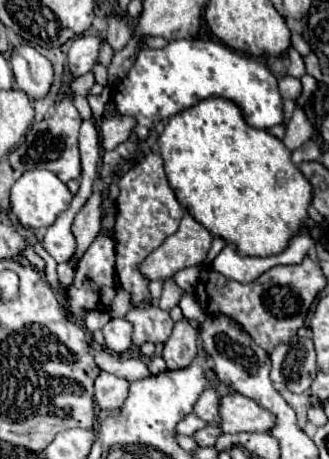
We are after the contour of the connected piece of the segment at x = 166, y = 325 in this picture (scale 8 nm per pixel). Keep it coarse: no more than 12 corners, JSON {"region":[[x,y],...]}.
{"region":[[154,304],[132,308],[132,342],[166,342],[174,328],[170,314]]}

